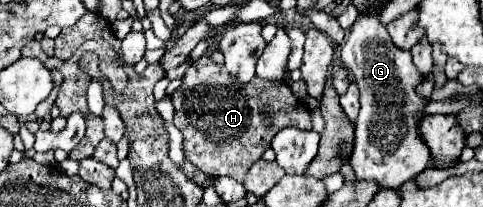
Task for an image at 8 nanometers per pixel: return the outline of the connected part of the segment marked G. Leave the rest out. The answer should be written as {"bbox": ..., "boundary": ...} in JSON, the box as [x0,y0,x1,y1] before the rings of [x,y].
{"bbox":[341,16,429,190],"boundary":[[[361,16],[341,48],[343,64],[353,72],[361,92],[361,110],[355,122],[355,144],[351,166],[361,180],[373,180],[383,190],[399,190],[403,182],[423,172],[429,164],[429,150],[417,136],[419,112],[425,104],[415,94],[415,86],[423,80],[411,60],[411,52],[399,50],[375,16]]]}

